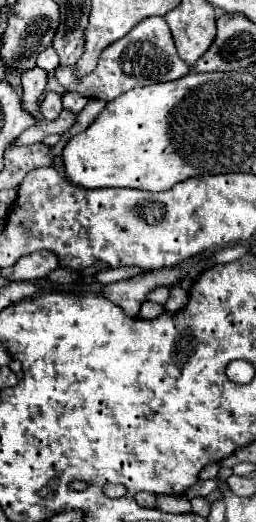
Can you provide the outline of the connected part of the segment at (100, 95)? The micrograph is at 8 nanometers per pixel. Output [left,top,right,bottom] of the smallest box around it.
[56,17,190,101]

